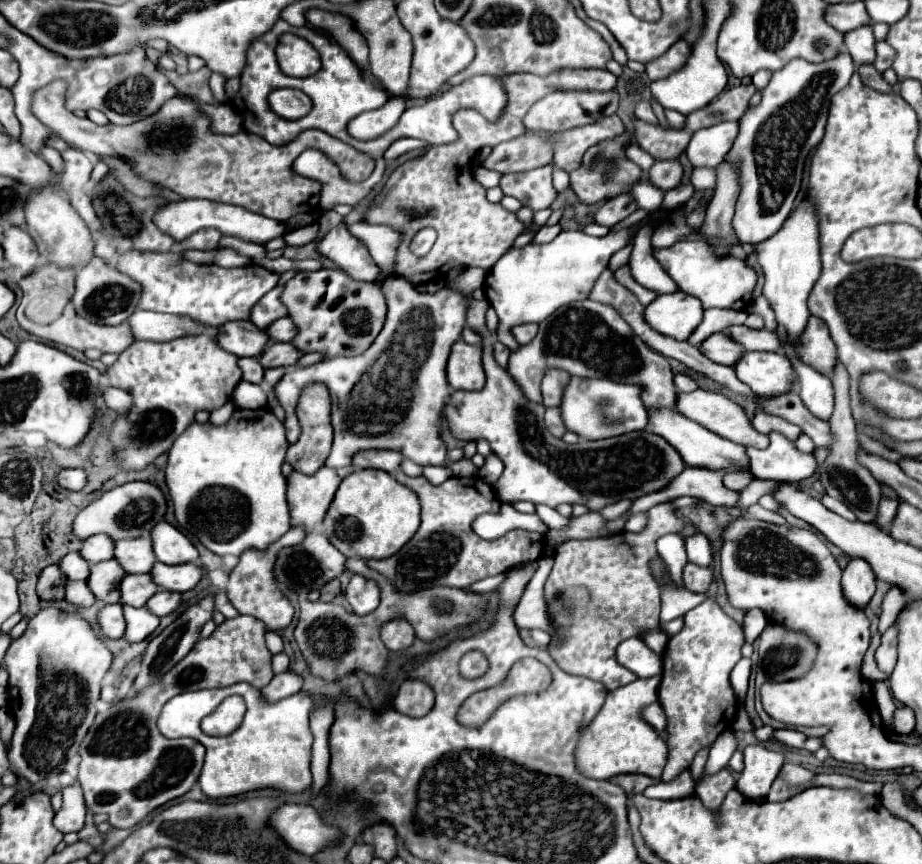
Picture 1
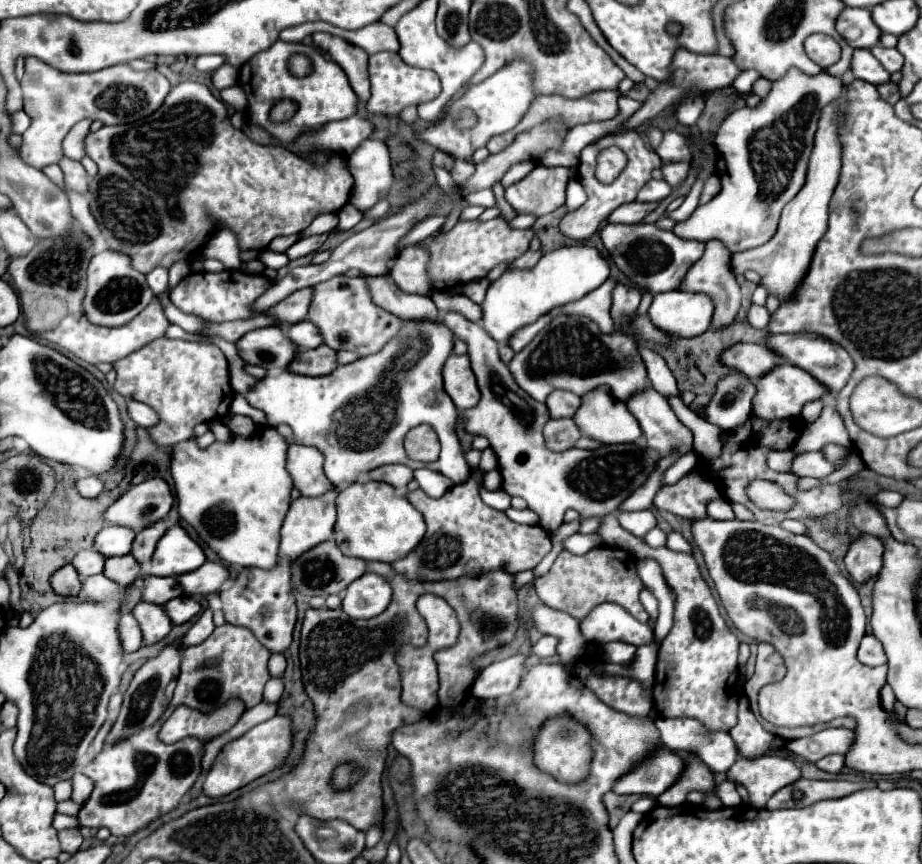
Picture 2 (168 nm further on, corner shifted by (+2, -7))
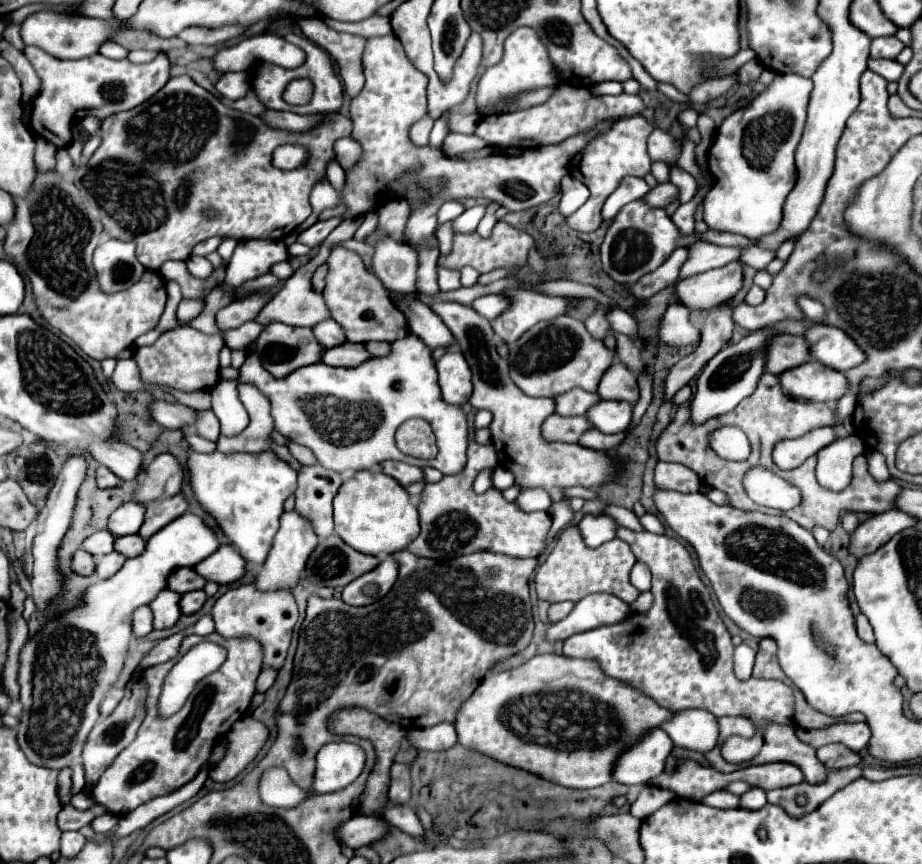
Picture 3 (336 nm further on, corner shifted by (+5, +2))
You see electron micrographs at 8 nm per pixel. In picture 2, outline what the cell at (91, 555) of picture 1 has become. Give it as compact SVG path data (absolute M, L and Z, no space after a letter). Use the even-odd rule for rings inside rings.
M104 527L94 539L94 549L104 557L128 555L134 535L136 533L128 531L126 527Z

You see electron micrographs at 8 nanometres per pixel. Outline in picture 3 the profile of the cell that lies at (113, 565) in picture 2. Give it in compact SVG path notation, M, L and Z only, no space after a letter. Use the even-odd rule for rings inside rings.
M129 534L129 536L119 536L115 542L115 550L125 554L127 558L133 558L141 554L145 548L145 540L139 534Z

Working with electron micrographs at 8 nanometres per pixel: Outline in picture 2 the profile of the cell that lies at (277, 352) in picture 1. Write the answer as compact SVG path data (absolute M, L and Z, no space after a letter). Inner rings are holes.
M320 345L316 349L304 349L296 353L296 359L288 367L292 373L310 377L328 375L332 369L336 369L336 351L326 345Z

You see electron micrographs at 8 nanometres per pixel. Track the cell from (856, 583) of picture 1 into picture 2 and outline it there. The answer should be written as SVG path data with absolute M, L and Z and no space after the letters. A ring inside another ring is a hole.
M862 535L846 553L846 569L854 583L866 583L882 569L884 547L876 537Z

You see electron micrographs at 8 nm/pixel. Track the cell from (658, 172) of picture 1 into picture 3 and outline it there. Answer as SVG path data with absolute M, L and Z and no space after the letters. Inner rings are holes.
M625 176L625 178L619 182L619 186L615 188L615 192L613 192L613 194L605 200L605 204L603 204L603 210L601 210L603 220L607 220L607 222L613 220L613 218L617 216L617 212L619 212L625 204L643 198L647 192L649 192L649 186L645 184L643 178Z

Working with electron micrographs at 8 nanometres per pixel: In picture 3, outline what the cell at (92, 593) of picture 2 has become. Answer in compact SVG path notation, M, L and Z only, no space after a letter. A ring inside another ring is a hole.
M109 552L109 554L103 554L103 556L97 556L97 570L95 570L95 578L97 580L105 580L105 578L111 578L115 572L121 570L121 566L125 564L127 556L119 554L119 552Z

